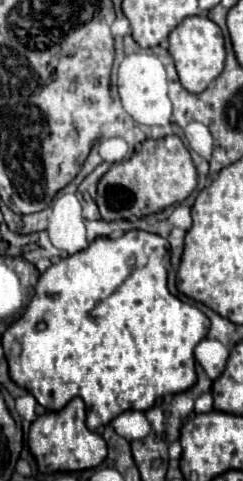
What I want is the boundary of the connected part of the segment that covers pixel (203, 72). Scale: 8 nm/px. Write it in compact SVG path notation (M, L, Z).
M207 16L185 18L169 36L169 54L175 60L183 88L193 94L203 92L223 72L225 66L225 42L221 28L217 28L217 24L213 24L213 20Z

